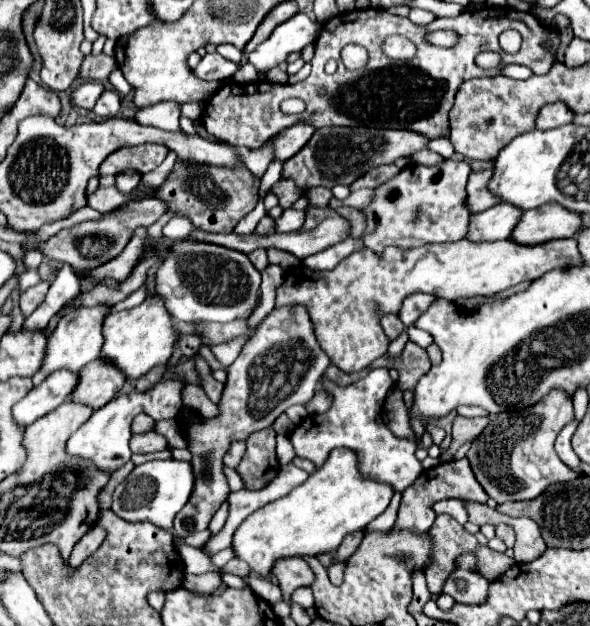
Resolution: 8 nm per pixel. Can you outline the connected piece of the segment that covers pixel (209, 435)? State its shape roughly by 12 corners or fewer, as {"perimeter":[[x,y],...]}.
{"perimeter":[[274,308],[228,368],[216,418],[180,418],[204,530],[230,486],[224,454],[310,402],[330,364],[306,308]]}

